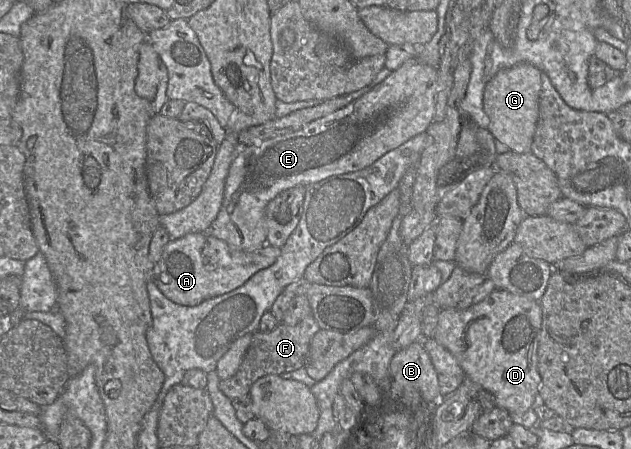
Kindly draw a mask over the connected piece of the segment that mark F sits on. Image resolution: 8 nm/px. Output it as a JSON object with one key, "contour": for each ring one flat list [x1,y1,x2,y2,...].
{"contour":[[311,314,295,326,279,323,271,332,256,331,253,333,251,344,238,371,231,378,220,380,219,389,230,400,236,399,248,395,253,383,263,376,270,374,280,375,304,367,309,353,310,342,319,330,320,327]]}

